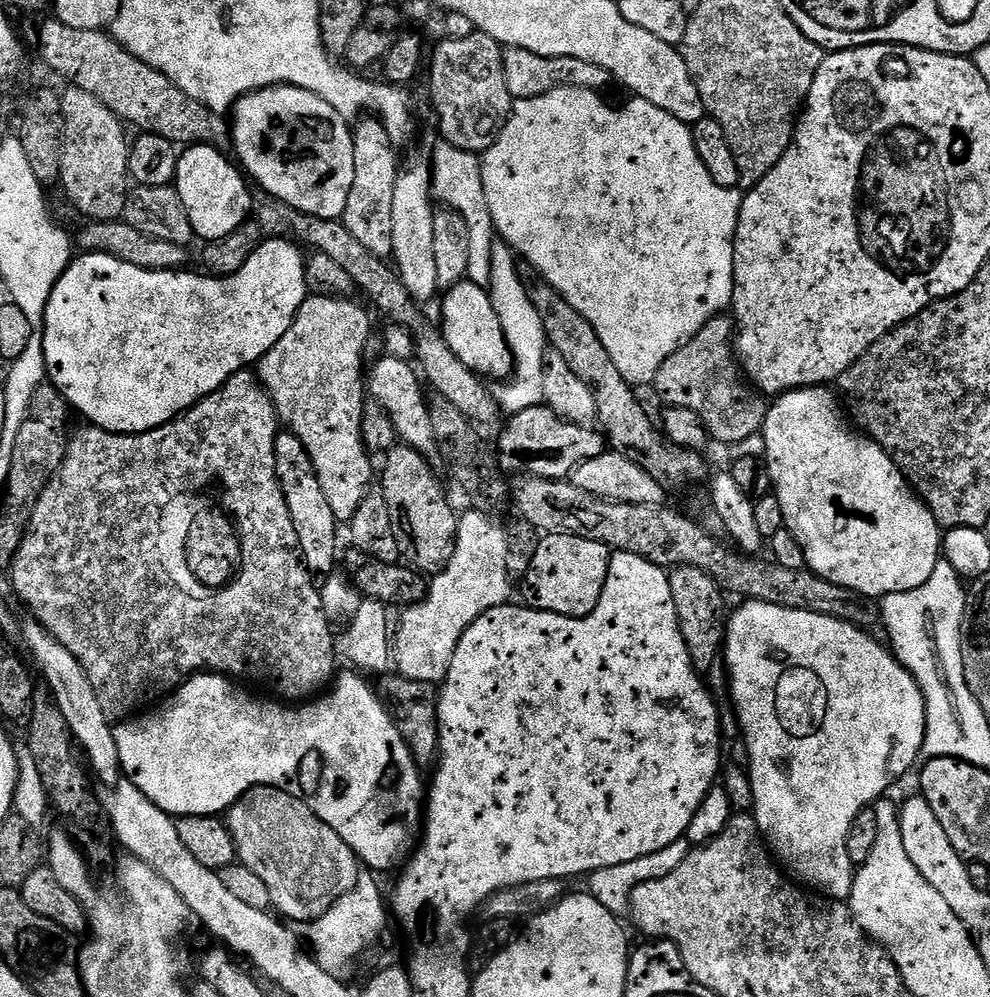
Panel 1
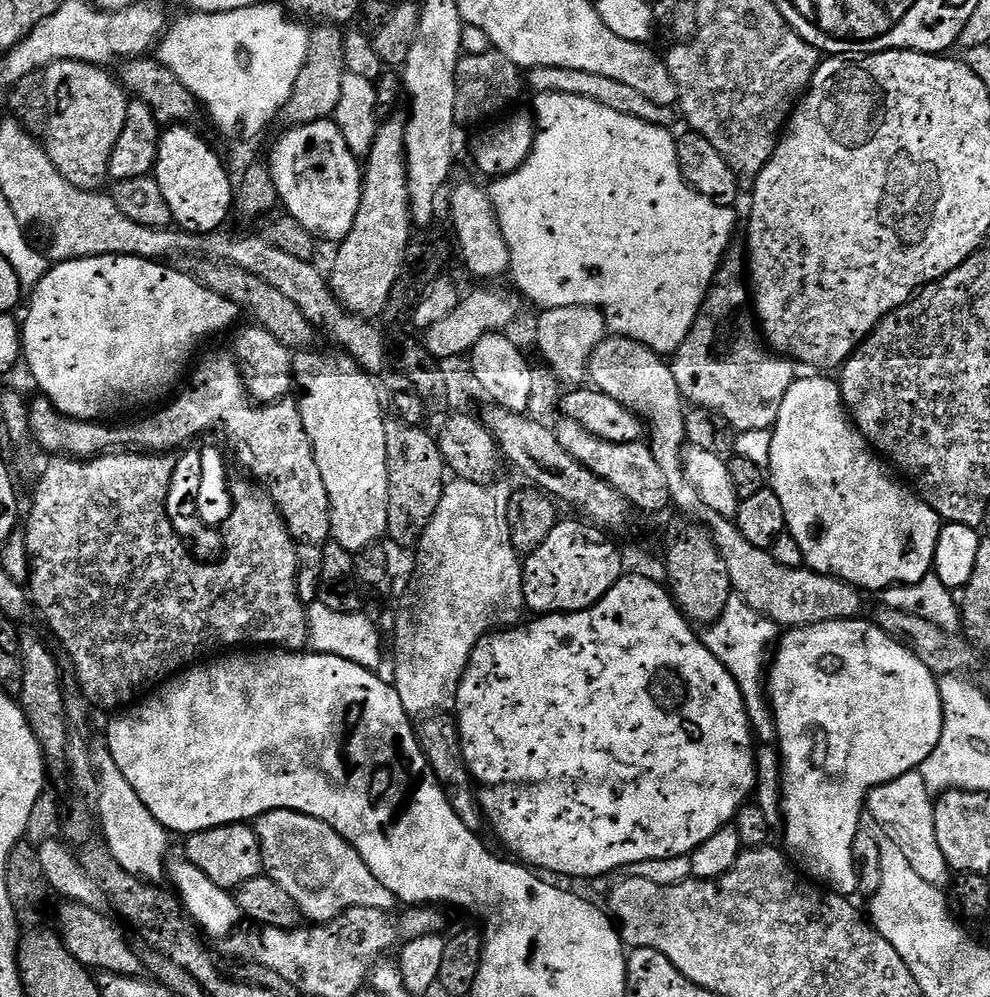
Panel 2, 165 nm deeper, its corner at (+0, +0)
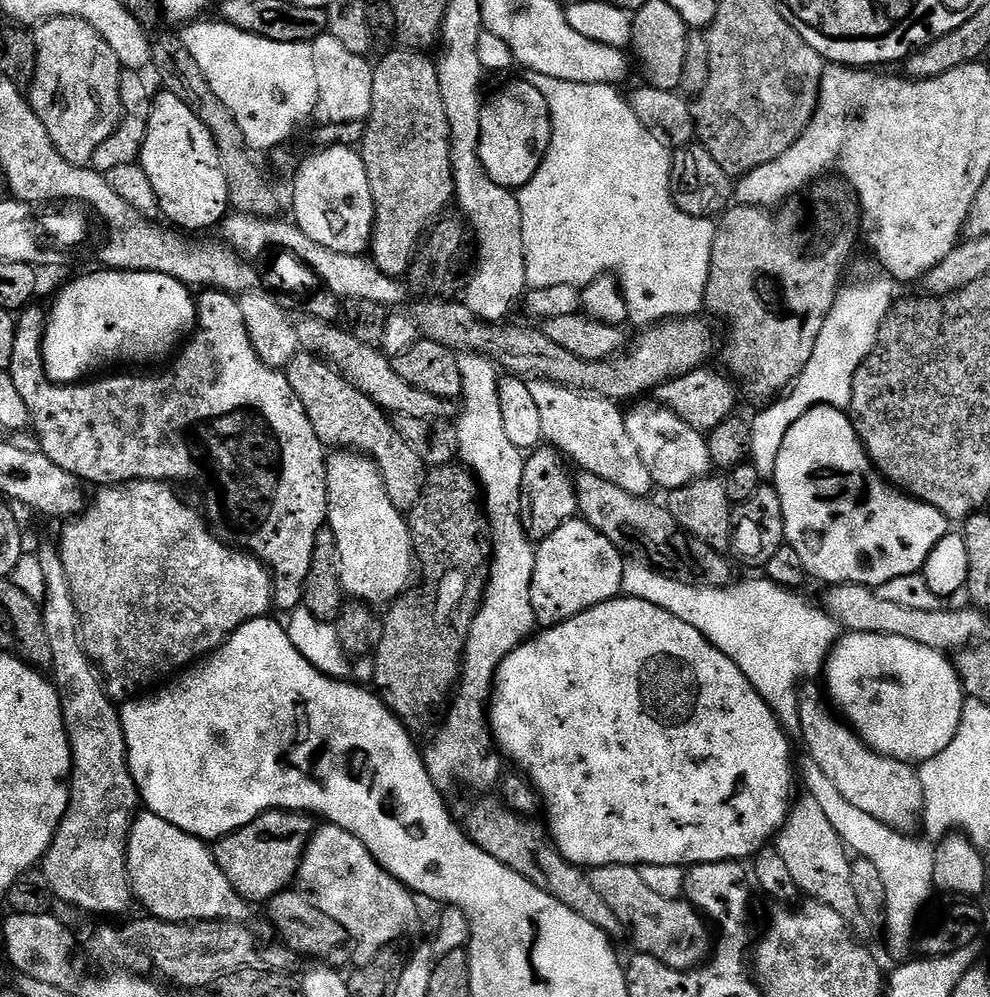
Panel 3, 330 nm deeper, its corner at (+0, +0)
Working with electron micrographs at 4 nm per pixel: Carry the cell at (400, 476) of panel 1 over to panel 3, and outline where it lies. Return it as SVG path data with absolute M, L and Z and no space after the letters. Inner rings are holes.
M297 352L288 364L286 375L320 441L329 449L355 450L372 459L380 471L386 494L390 494L390 502L394 502L397 510L407 514L424 489L426 466L422 458L418 458L418 454L402 442L402 434L398 434L389 413L359 392L331 364L310 352Z

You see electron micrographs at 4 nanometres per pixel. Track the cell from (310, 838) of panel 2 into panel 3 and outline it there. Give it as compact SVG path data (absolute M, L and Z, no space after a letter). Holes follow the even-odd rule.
M327 822L321 823L313 831L308 839L308 844L304 847L304 853L300 857L300 865L296 870L295 883L299 891L304 893L304 897L311 904L318 906L322 914L329 918L334 918L342 930L348 932L349 941L354 945L350 960L355 967L361 968L378 954L388 944L403 941L403 936L408 936L416 928L416 923L420 920L420 912L416 909L417 897L409 892L403 884L399 884L390 873L383 868L366 850L366 846L354 834L350 834L345 828L340 828L336 824Z

